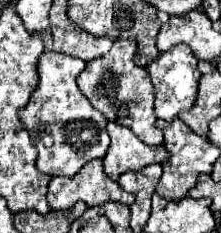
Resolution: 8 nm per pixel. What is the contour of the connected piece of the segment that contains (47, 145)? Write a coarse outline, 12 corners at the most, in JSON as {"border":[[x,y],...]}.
{"border":[[54,51],[20,119],[36,167],[74,177],[104,159],[108,119],[78,91],[86,63]]}

